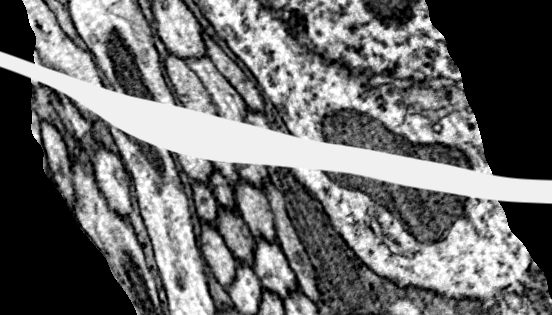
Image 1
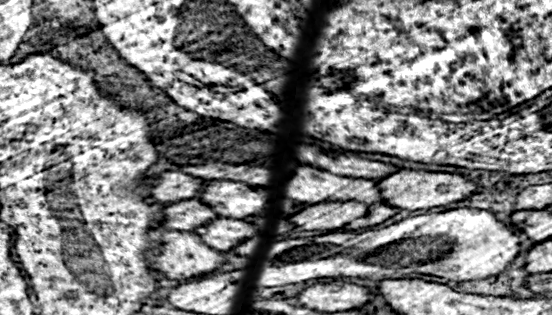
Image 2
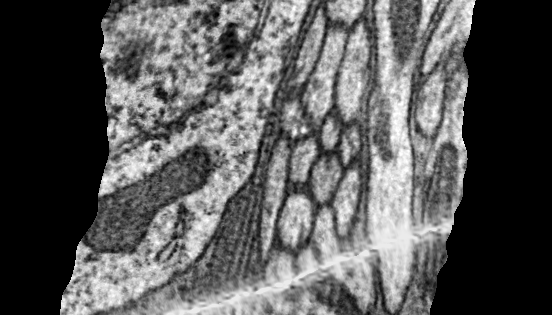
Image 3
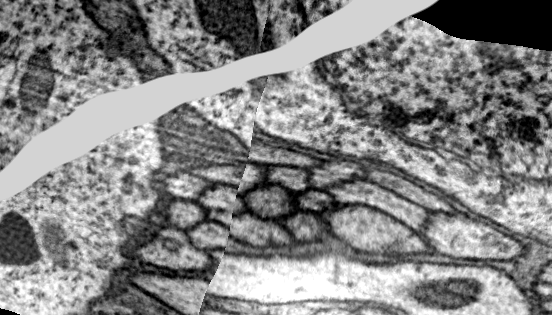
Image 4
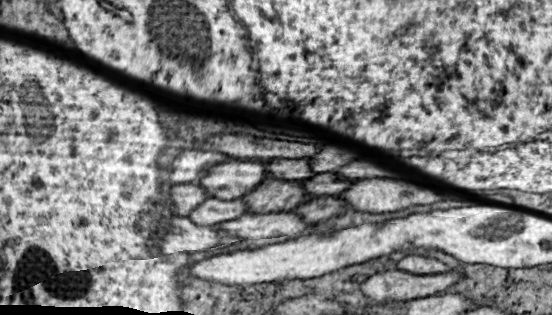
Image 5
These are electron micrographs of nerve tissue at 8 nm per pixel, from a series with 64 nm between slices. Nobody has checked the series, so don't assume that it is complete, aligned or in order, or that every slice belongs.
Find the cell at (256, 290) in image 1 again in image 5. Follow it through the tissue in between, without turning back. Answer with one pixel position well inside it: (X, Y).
(213, 213)

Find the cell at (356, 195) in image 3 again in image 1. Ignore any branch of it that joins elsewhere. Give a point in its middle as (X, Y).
(222, 266)

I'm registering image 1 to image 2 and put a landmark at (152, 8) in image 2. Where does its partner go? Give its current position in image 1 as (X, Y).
(476, 234)

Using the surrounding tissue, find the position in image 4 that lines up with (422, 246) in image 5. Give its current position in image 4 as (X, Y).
(381, 297)

